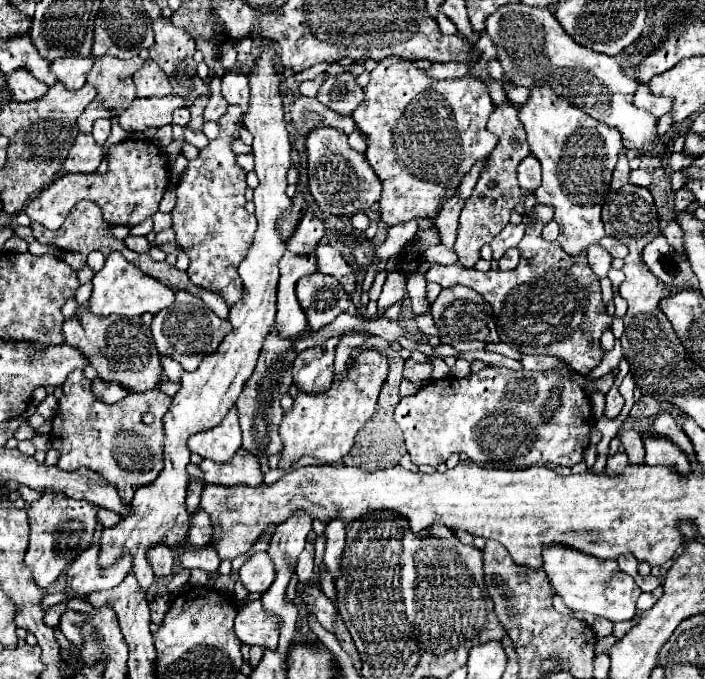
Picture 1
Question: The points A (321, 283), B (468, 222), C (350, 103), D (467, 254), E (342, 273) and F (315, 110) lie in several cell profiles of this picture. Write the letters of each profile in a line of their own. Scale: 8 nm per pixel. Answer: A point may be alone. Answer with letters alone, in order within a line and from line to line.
A
B D
C
E
F

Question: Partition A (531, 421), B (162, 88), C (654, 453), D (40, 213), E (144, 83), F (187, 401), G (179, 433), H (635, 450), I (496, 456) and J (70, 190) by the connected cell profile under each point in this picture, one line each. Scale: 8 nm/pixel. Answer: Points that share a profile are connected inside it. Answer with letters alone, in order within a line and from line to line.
A I
B E
C
D J
F G
H

